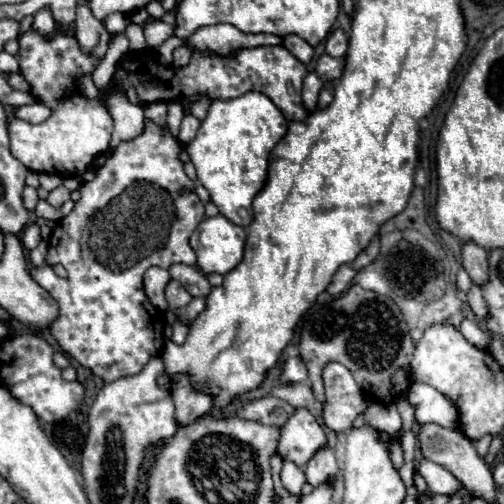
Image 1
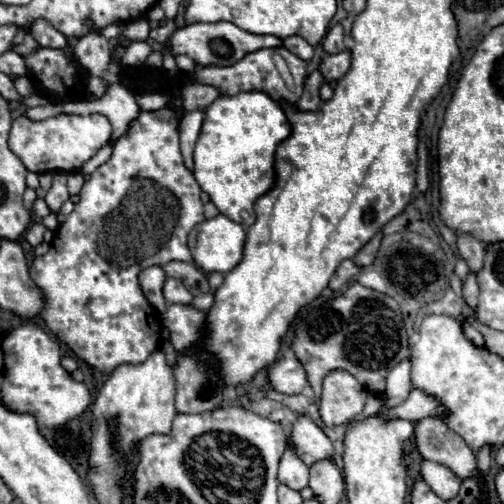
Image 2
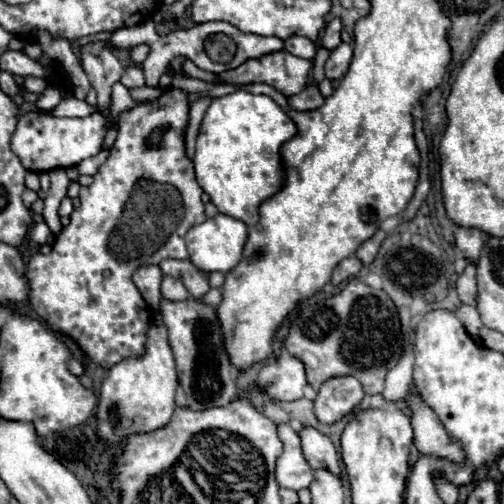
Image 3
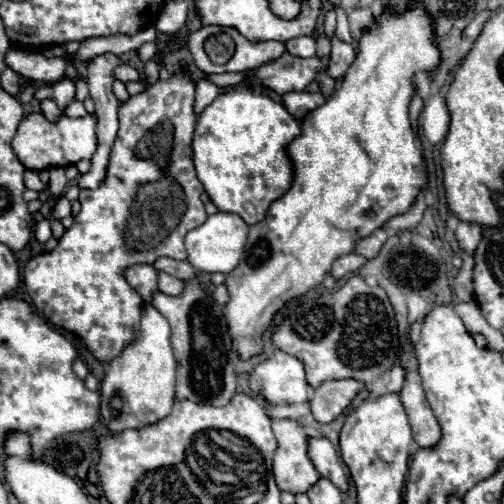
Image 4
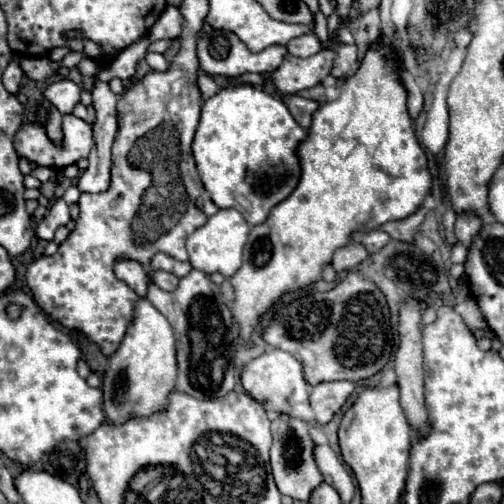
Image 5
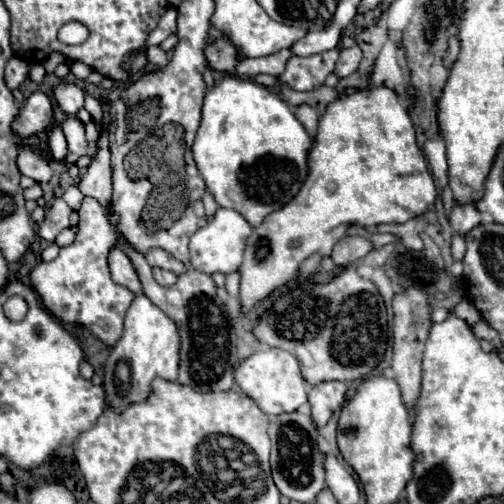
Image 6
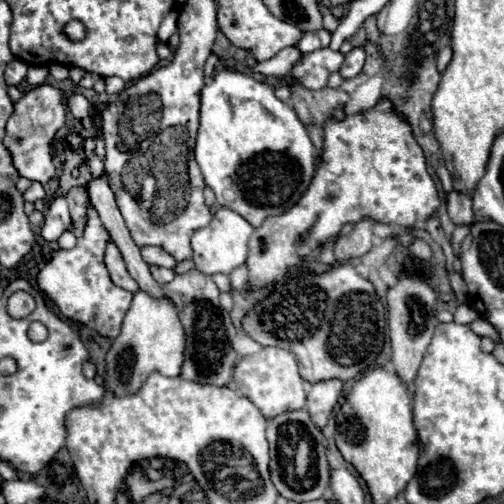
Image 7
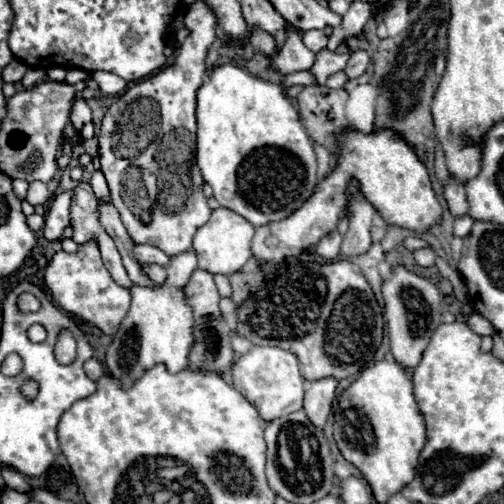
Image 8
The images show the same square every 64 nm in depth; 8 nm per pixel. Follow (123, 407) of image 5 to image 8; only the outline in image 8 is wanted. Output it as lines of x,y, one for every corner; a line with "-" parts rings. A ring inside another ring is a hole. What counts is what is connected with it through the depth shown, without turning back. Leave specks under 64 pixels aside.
188,250
180,256
170,256
170,264
166,266
166,280
156,288
132,284
130,308
106,352
106,364
114,378
122,382
124,388
130,388
136,378
140,378
154,364
166,364
170,372
180,372
188,366
188,352
194,338
194,320
192,306
184,294
184,286
188,284
192,272
198,268
196,252

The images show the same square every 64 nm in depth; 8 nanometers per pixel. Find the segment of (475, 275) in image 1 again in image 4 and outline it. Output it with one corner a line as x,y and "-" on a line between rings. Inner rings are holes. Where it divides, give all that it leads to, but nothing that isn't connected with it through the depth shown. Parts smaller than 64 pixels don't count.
458,222
458,228
456,228
456,238
458,238
458,244
464,252
474,252
480,238
482,238
482,226
480,224
474,224
474,222

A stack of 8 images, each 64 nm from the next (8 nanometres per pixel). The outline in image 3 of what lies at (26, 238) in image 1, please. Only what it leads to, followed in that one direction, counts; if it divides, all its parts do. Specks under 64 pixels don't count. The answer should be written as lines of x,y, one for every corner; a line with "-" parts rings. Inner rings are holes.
38,222
38,224
32,228
32,234
30,234
30,238
32,238
34,242
38,242
38,244
44,244
44,242
48,240
48,236
50,236
50,228
48,228
44,222

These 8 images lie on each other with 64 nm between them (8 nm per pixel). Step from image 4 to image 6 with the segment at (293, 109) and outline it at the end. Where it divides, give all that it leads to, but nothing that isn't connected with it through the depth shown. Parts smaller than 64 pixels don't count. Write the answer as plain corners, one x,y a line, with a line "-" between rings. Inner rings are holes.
298,106
298,108
294,108
294,114
296,114
296,118
302,122
302,126
306,128
306,132
308,132
312,138
316,138
320,114
318,114
312,106

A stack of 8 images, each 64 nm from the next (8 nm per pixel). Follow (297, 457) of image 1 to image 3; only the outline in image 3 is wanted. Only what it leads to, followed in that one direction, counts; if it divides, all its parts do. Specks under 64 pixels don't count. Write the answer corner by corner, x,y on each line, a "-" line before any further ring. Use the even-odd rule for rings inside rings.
304,428
300,432
302,438
302,450
304,450
304,458
308,460
308,464
318,470
330,470
332,474
340,476
340,464
338,464
338,454
334,444
330,442
328,436
324,436
322,432
314,430
314,428

